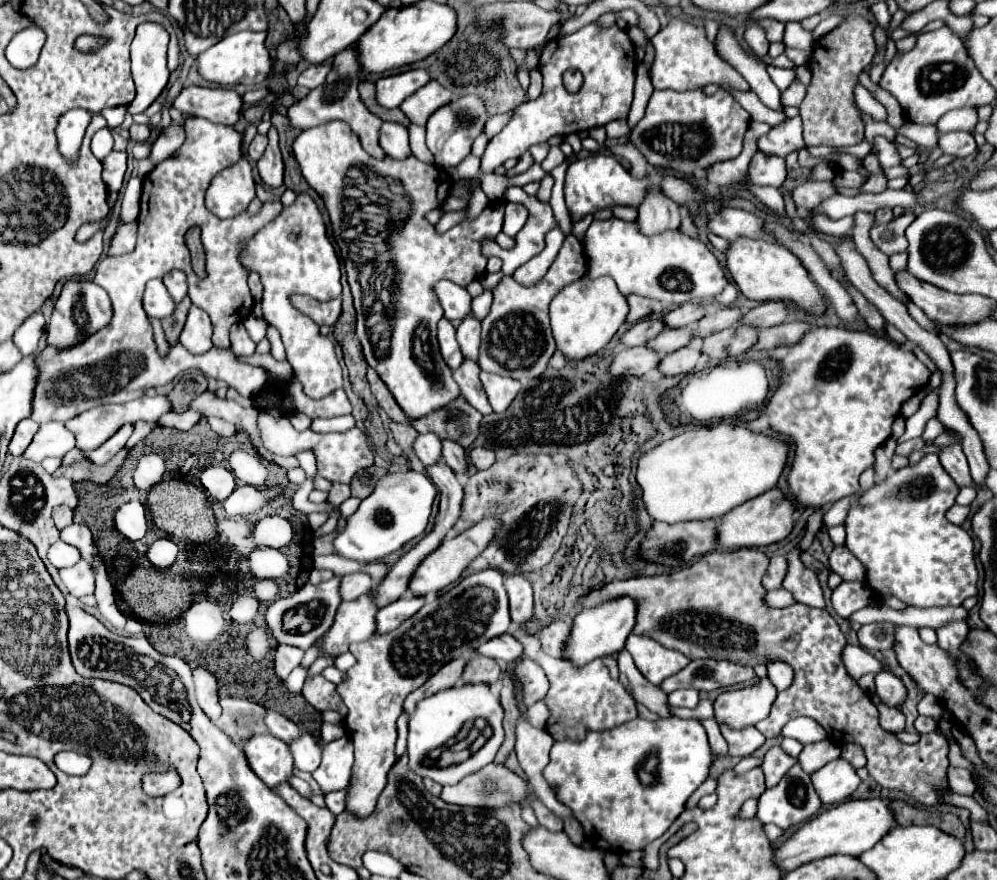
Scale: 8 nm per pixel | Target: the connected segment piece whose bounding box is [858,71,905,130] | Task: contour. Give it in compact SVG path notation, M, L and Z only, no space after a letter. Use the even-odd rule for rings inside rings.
M862 71L859 74L859 82L869 89L870 93L879 101L887 110L887 122L894 128L899 129L905 123L905 115L898 101L889 92L875 85L869 77L869 73Z

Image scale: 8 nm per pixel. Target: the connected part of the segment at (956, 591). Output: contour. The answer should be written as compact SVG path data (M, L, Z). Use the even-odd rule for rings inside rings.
M927 453L917 465L913 467L903 467L895 473L891 473L883 483L877 483L873 489L869 489L861 499L859 503L849 511L849 517L845 521L845 527L847 527L847 541L845 545L849 547L849 551L867 567L867 583L869 587L879 593L879 595L895 595L899 597L905 605L913 605L913 607L957 607L963 603L963 599L971 597L971 595L977 595L977 565L975 565L975 559L973 559L973 539L969 537L967 531L963 531L959 525L953 525L945 519L945 513L947 509L955 503L955 497L959 493L959 485L955 485L955 481L951 481L951 475L943 469L943 465L939 463L939 457L935 453Z

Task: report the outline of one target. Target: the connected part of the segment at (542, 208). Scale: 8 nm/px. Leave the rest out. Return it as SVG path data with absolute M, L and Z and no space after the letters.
M511 187L507 191L507 201L521 203L529 211L529 219L523 225L523 229L517 233L517 243L513 249L505 251L503 259L503 273L513 275L517 267L527 263L527 259L535 257L545 247L545 235L555 229L559 223L553 217L553 209L549 203L539 201L537 197L527 195L521 187Z

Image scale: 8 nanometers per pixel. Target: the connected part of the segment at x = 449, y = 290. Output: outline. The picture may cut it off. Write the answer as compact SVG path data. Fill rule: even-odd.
M437 281L433 285L433 293L445 313L445 319L455 321L463 319L471 309L471 295L465 287L455 285L453 281Z

